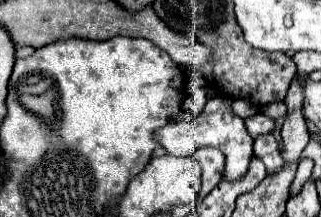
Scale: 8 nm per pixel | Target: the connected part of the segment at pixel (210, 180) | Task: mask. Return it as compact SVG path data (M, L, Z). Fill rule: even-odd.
M199 147L195 151L195 159L202 169L200 198L203 199L204 194L207 195L221 181L221 167L225 167L225 157L213 147Z

